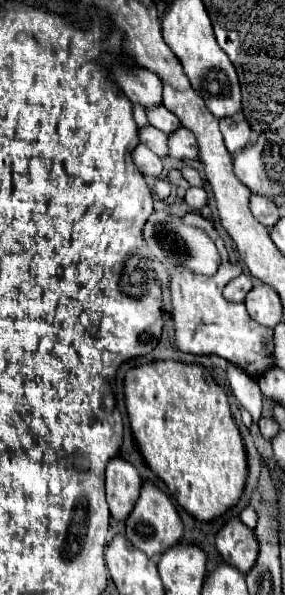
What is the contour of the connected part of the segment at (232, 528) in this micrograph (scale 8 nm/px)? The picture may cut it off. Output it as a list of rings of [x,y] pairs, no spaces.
[[[241,519],[229,521],[217,533],[217,549],[225,563],[237,567],[241,573],[249,573],[253,567],[253,559],[257,559],[257,539],[253,531],[249,531]]]

